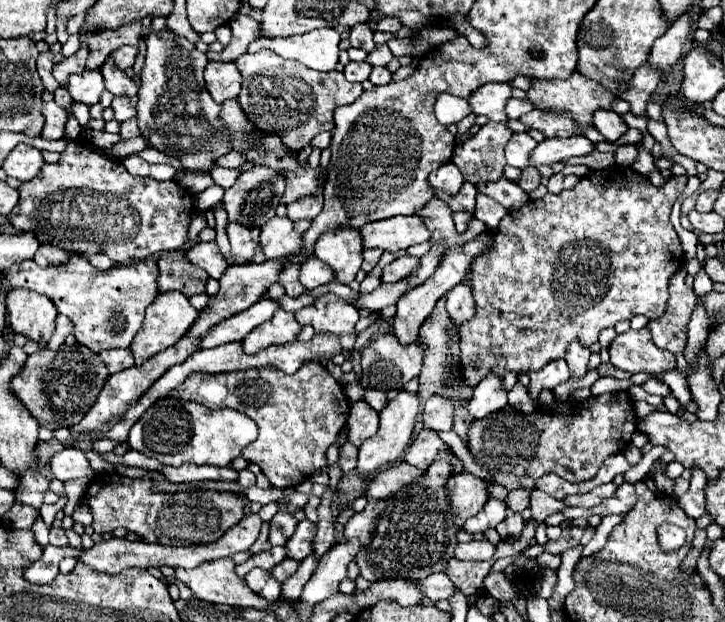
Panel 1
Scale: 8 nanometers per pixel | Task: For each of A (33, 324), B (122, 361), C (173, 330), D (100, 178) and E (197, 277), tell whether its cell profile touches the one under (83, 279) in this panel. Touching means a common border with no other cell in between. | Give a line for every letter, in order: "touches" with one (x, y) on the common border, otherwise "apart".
A: touches (39, 293)
B: touches (115, 348)
C: touches (143, 319)
D: touches (132, 262)
E: touches (157, 277)

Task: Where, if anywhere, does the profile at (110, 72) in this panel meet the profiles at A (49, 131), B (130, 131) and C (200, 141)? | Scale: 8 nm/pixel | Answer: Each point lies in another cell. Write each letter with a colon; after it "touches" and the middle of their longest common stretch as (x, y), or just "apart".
A: apart
B: apart
C: touches (137, 87)

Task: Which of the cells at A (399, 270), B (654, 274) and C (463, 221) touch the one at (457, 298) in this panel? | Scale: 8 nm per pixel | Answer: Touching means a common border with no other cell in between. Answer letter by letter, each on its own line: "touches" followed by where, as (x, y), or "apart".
A: apart
B: touches (474, 308)
C: apart

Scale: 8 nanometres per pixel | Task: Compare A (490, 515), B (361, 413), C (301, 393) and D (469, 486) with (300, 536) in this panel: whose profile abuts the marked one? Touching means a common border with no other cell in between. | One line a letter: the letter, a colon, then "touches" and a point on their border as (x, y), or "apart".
A: apart
B: apart
C: apart
D: apart

